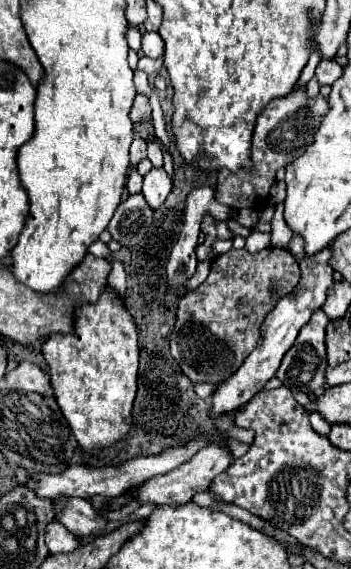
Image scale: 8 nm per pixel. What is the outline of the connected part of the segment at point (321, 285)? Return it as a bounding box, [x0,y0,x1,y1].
[211,248,333,416]

